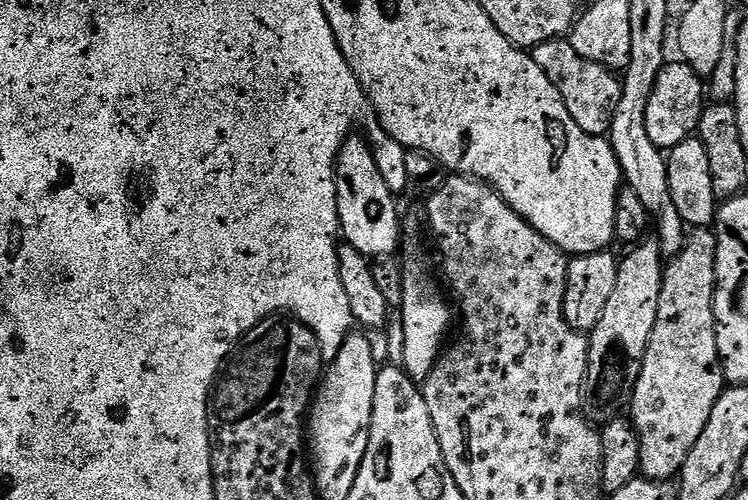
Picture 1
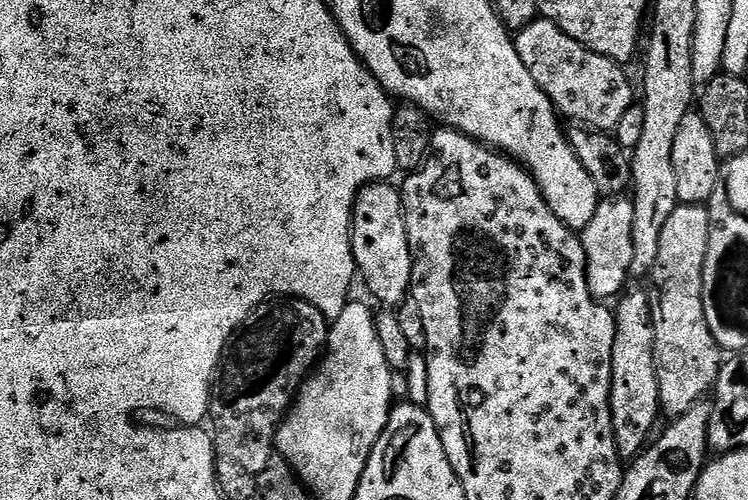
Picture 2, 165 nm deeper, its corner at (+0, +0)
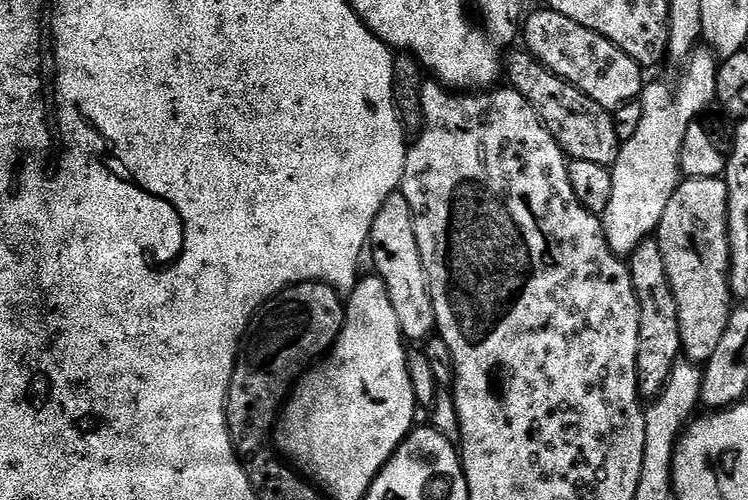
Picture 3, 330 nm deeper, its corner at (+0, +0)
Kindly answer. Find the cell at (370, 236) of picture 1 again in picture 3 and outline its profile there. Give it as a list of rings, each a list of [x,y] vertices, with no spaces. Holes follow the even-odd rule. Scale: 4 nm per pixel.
[[[397,190],[393,196],[386,198],[386,202],[382,202],[382,210],[378,210],[378,218],[374,218],[368,243],[370,256],[372,252],[372,264],[376,267],[373,268],[375,275],[382,278],[390,294],[390,302],[394,302],[394,314],[398,314],[398,326],[405,341],[427,341],[436,327],[433,287],[418,250],[418,238],[414,234],[414,214],[403,192]]]

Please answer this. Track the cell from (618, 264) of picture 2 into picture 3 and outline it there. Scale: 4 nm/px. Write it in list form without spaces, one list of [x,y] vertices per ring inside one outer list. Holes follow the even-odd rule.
[[[700,46],[681,67],[684,69],[681,70],[676,84],[645,83],[644,91],[641,92],[638,101],[642,110],[642,120],[638,122],[638,130],[634,130],[634,138],[621,143],[618,158],[611,166],[610,202],[606,202],[606,210],[602,214],[604,237],[610,246],[610,250],[615,252],[617,256],[621,258],[631,257],[636,247],[642,241],[649,239],[662,222],[662,214],[666,214],[666,202],[670,202],[674,190],[680,185],[682,179],[680,170],[682,138],[686,134],[686,130],[690,130],[690,126],[701,119],[700,115],[708,107],[713,107],[716,98],[717,67],[718,57],[716,53],[707,46]]]

